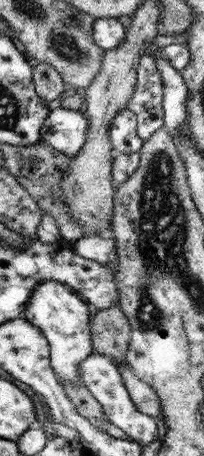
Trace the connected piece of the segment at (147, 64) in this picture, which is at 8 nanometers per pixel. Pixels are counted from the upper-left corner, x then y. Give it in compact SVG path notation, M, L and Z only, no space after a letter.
M147 53L141 56L137 72L137 89L128 107L137 117L136 132L139 138L145 141L166 123L166 111L163 109L163 81L155 59Z

